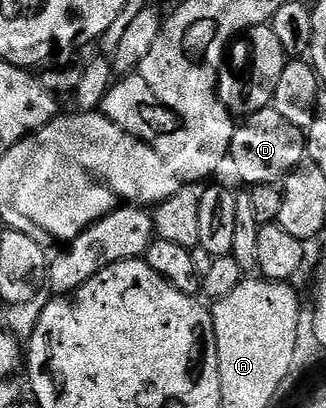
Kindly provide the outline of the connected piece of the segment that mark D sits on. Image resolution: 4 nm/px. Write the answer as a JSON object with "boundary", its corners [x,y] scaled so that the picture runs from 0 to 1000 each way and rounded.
{"boundary":[[[828,260],[755,284],[724,309],[702,373],[702,400],[721,407],[733,439],[755,453],[840,449],[880,436],[902,409],[933,397],[942,375],[942,336],[933,314],[887,306],[862,277]]]}

